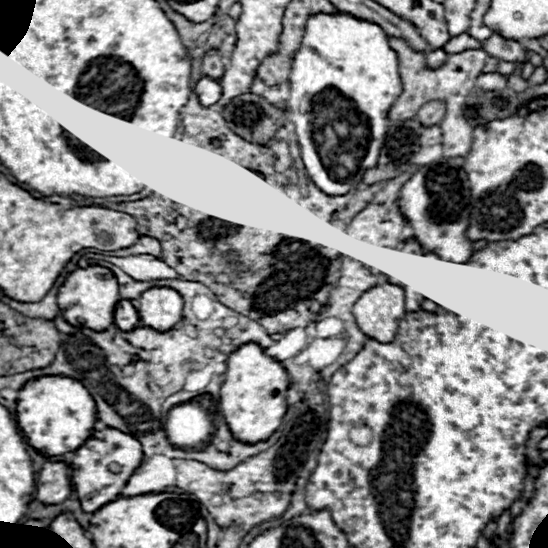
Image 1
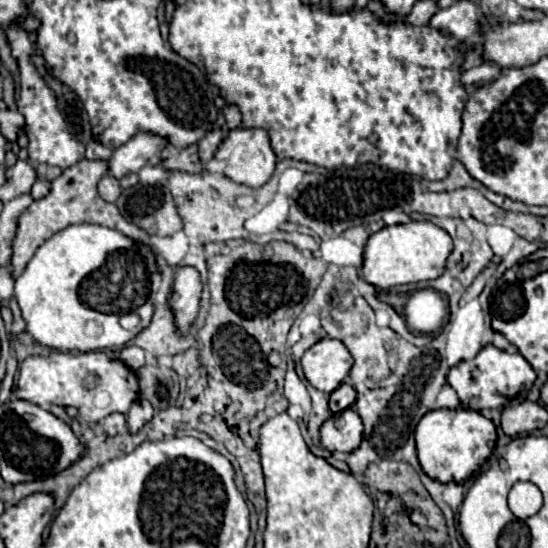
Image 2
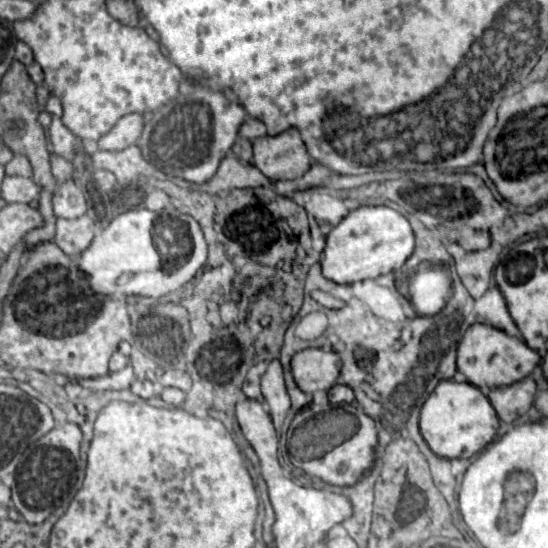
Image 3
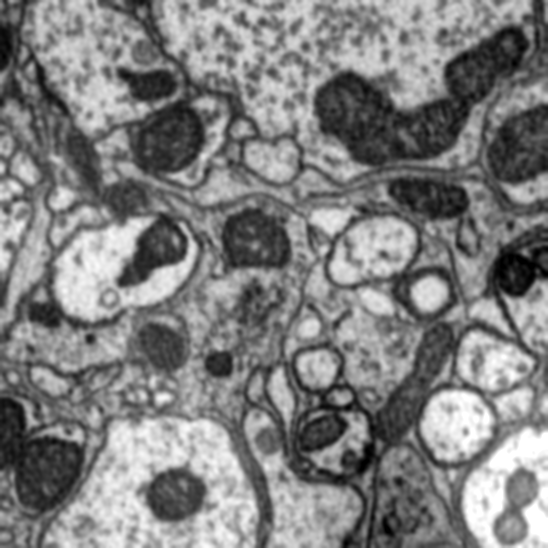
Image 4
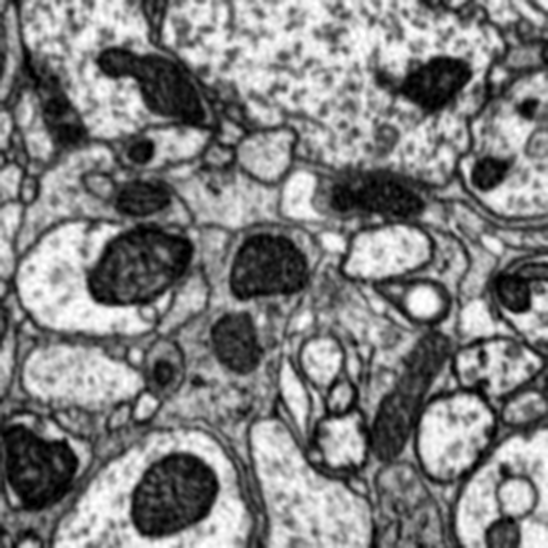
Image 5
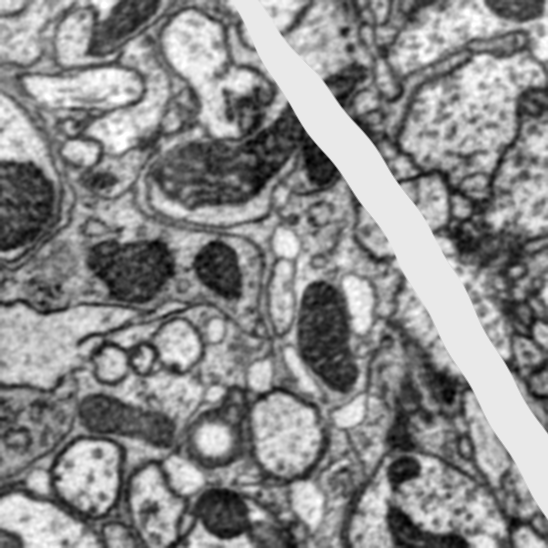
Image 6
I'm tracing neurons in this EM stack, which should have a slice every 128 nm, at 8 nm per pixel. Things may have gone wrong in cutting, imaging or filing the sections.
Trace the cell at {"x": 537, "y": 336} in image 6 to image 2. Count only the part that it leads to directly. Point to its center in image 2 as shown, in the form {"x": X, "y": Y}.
{"x": 400, "y": 0}

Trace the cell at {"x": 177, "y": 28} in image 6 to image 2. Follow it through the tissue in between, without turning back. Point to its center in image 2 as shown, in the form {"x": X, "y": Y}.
{"x": 77, "y": 286}

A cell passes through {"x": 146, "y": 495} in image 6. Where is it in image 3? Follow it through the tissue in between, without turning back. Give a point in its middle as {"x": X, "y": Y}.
{"x": 490, "y": 359}

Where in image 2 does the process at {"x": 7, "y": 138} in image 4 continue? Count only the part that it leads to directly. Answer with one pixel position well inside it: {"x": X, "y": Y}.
{"x": 11, "y": 123}

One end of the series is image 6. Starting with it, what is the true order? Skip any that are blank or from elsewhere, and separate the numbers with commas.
6, 2, 5, 1, 4, 3

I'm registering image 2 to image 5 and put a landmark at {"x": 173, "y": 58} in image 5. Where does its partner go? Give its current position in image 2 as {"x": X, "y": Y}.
{"x": 180, "y": 59}

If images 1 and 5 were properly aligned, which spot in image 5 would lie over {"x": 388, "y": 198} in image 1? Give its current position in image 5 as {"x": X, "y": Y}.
{"x": 191, "y": 191}

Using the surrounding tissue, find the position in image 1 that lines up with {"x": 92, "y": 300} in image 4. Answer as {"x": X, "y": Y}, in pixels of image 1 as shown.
{"x": 323, "y": 70}

